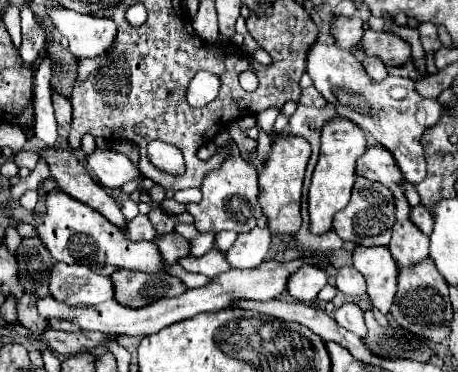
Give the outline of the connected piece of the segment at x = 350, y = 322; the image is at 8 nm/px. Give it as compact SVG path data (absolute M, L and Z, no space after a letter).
M345 302L341 308L335 310L333 318L335 318L335 322L339 322L339 326L347 328L353 334L365 336L365 332L367 332L365 322L363 322L363 310L357 302Z

